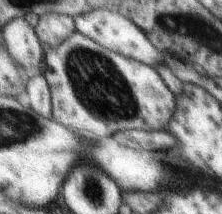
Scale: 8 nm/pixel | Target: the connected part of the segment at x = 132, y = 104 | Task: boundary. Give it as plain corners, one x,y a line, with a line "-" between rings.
74,32
58,47
46,48
45,67
53,95
53,117
79,132
92,133
98,138
114,135
110,133
112,127
120,127
120,131
162,132
170,127
177,115
177,95
155,67
104,47
82,32

